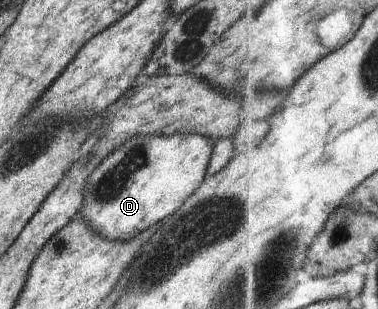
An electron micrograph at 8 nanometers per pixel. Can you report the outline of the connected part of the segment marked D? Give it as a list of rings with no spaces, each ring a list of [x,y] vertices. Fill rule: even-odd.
[[[198,134],[173,136],[137,136],[110,152],[87,179],[83,207],[78,214],[103,238],[112,241],[130,241],[132,238],[164,221],[200,187],[207,175],[212,141]]]

